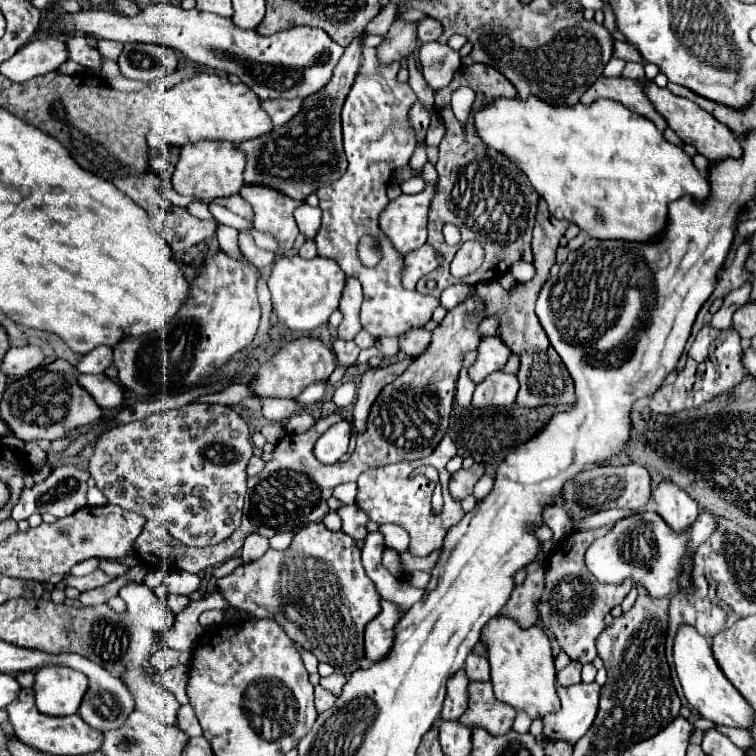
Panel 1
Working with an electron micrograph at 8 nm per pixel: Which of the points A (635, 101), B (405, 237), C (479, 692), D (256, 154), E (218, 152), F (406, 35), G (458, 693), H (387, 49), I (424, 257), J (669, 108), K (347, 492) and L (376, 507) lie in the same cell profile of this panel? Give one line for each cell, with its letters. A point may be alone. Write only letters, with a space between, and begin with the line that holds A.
A
B
C
D
E
F H
G
I
J
K
L

